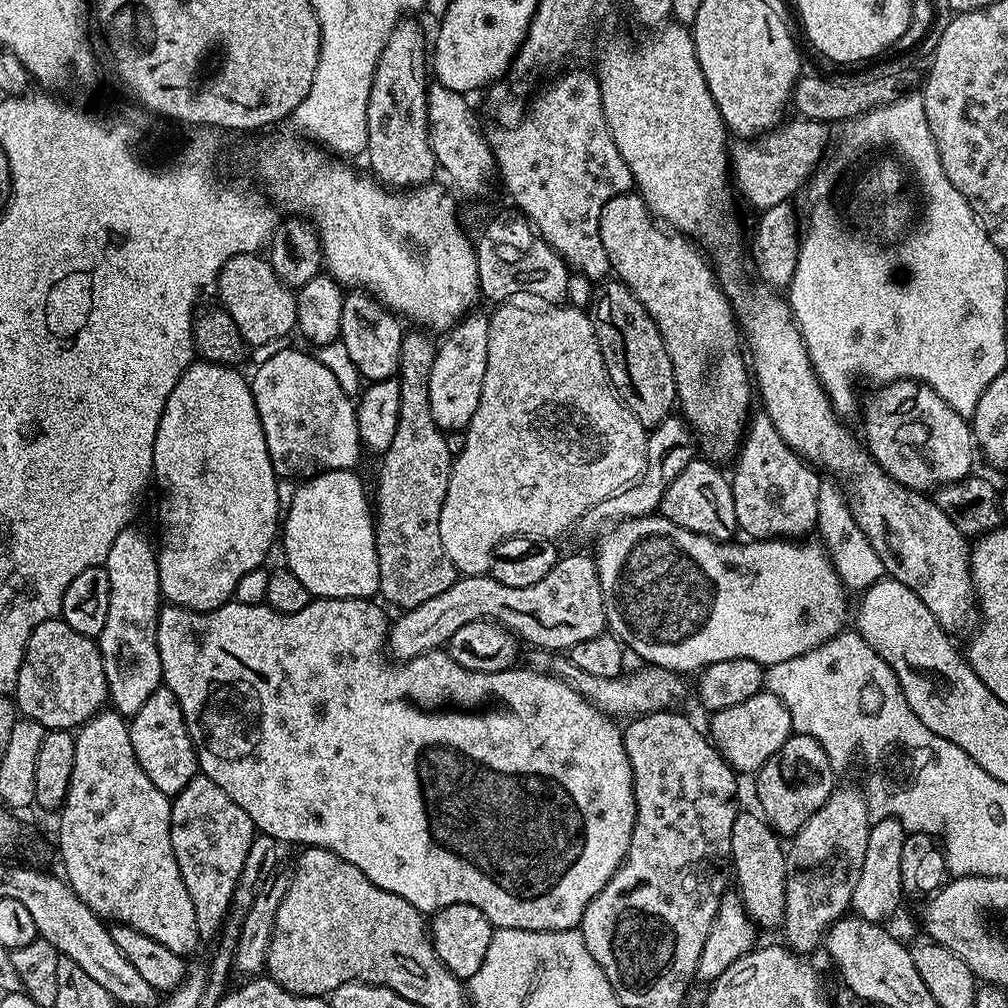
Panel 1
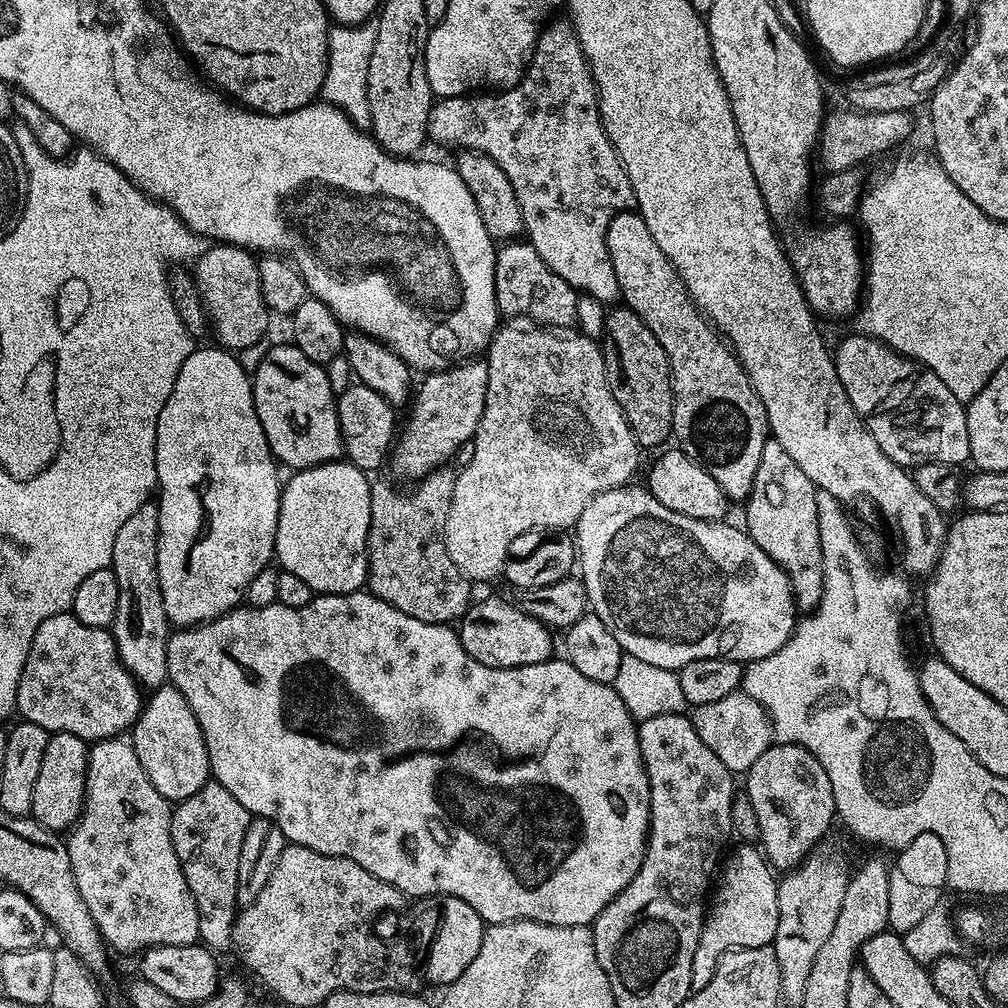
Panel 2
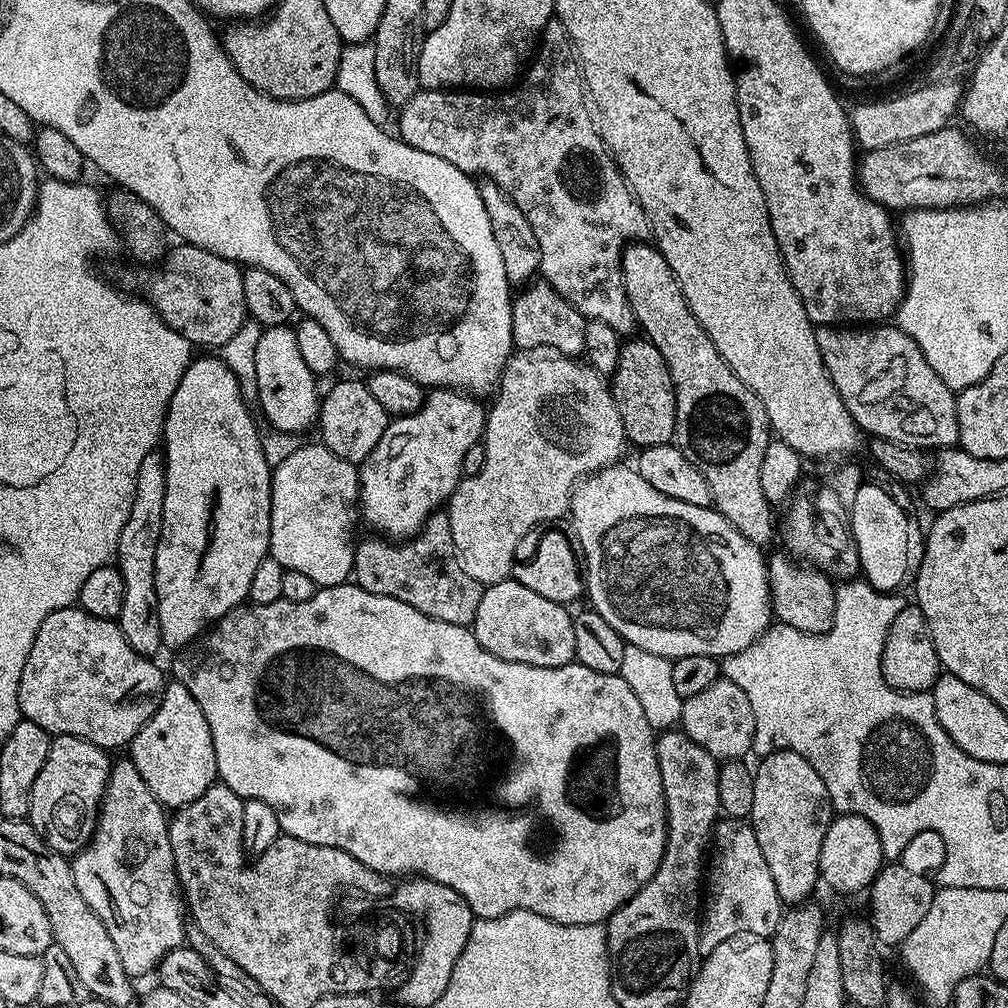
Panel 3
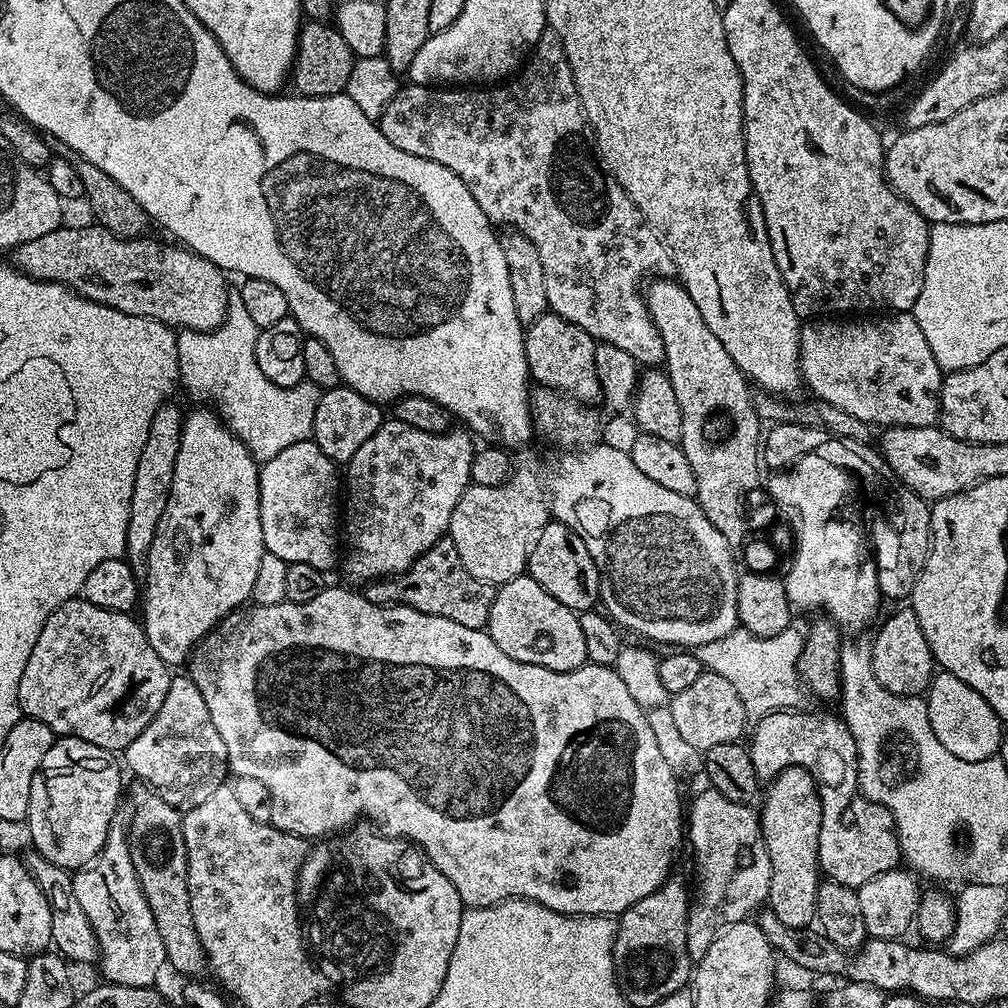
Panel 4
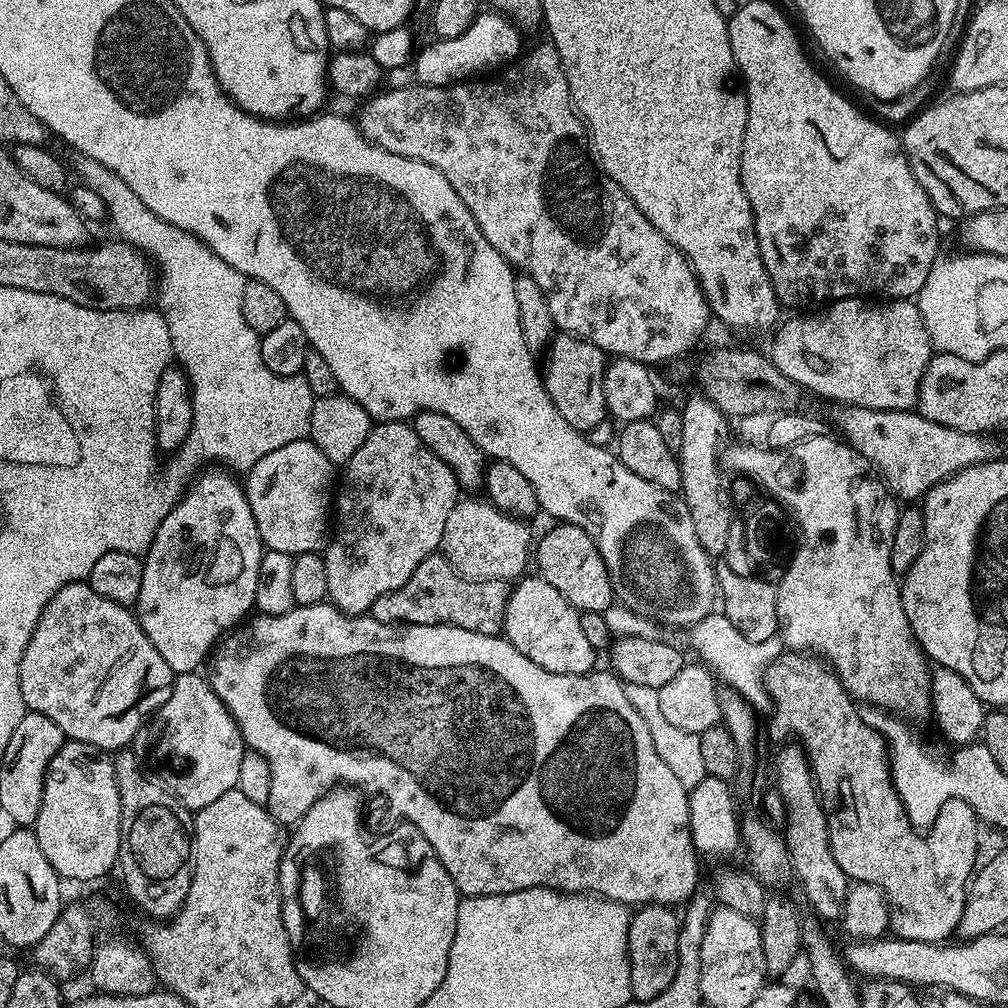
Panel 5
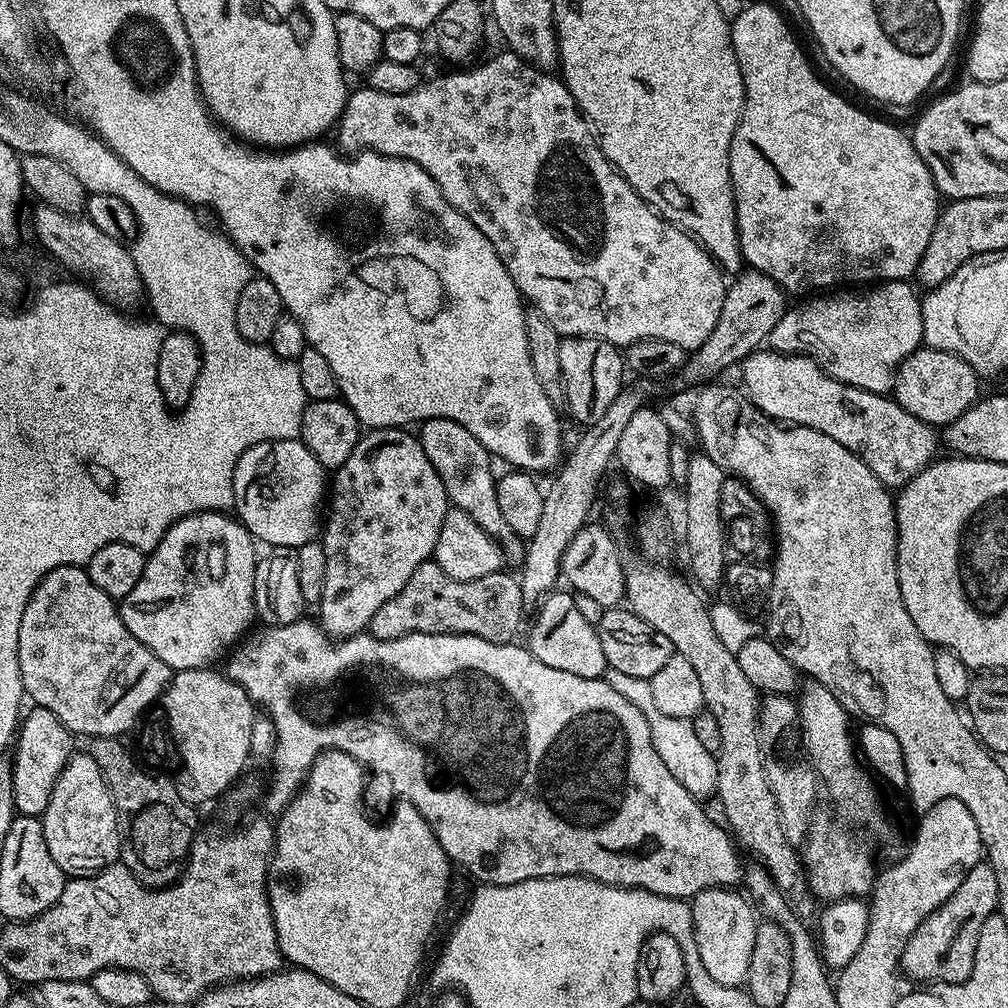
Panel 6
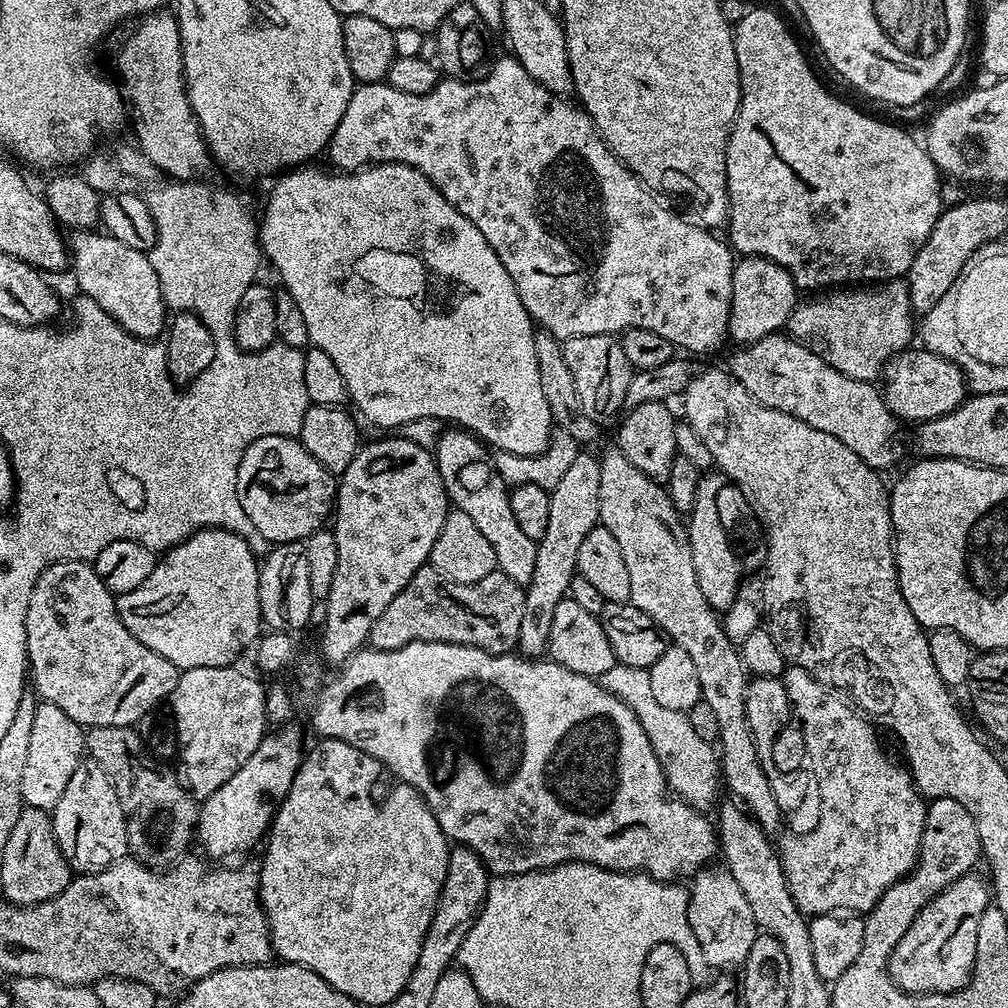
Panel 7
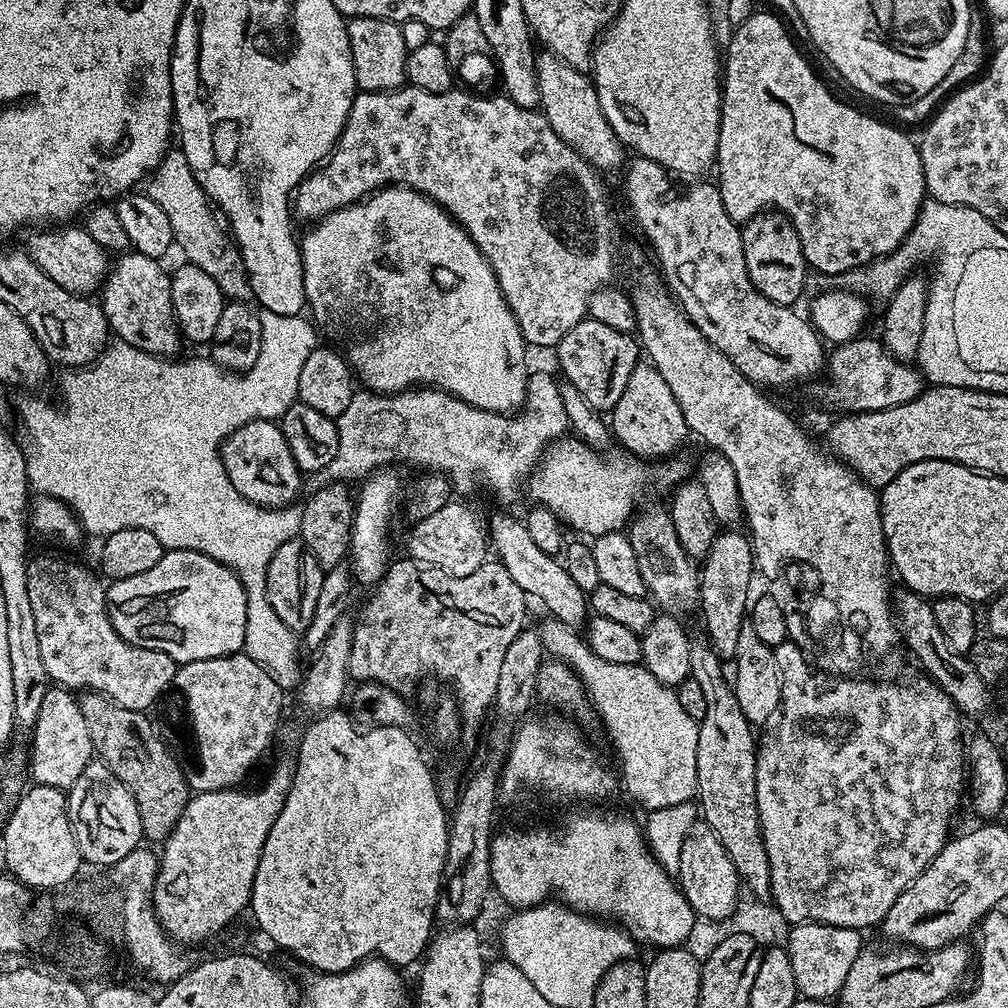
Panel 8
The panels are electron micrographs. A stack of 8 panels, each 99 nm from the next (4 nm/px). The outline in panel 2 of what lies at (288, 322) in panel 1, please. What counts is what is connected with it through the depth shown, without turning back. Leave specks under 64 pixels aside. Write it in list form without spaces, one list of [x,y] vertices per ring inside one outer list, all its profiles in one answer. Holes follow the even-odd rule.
[[[213,243],[194,261],[194,277],[197,290],[207,309],[211,331],[216,331],[216,336],[220,339],[217,341],[223,347],[229,350],[241,350],[269,335],[270,313],[262,298],[262,282],[258,282],[258,260],[249,249],[239,248],[237,244]]]

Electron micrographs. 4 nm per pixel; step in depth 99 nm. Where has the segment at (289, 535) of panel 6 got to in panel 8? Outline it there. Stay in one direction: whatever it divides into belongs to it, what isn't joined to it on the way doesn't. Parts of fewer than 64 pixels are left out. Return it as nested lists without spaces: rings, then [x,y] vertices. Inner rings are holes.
[[[252,420],[225,445],[223,457],[230,482],[234,482],[234,490],[251,504],[267,506],[269,509],[280,508],[290,503],[300,492],[302,471],[296,464],[279,423]]]

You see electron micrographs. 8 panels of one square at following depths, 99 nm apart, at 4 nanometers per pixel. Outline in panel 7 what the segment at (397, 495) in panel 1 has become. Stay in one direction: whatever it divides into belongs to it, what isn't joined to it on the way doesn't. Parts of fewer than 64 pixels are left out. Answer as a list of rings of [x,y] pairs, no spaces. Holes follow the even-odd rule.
[[[425,566],[412,575],[403,590],[386,606],[372,627],[370,644],[377,652],[396,652],[402,646],[424,641],[434,644],[461,644],[480,648],[491,656],[503,656],[516,647],[519,623],[522,622],[525,589],[499,570],[486,574],[473,584],[454,584],[441,576],[435,568]]]

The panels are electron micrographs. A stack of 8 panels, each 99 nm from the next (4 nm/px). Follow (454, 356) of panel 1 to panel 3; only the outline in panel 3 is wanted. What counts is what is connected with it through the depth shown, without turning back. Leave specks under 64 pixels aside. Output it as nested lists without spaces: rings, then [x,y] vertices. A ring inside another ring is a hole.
[[[433,388],[425,395],[424,405],[409,416],[389,419],[378,446],[359,465],[359,515],[373,528],[373,533],[392,542],[403,542],[419,532],[428,517],[452,496],[462,479],[461,468],[466,450],[481,443],[486,408],[477,397],[454,388]]]

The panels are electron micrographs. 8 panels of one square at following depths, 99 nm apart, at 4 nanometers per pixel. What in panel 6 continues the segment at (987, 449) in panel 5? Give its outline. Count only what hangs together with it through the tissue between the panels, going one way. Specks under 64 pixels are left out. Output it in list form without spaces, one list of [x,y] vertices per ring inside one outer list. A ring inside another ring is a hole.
[[[757,350],[743,360],[748,364],[748,379],[744,381],[747,395],[754,398],[754,403],[765,416],[788,426],[813,428],[834,442],[842,442],[846,450],[854,453],[889,490],[899,490],[909,484],[929,464],[933,463],[936,452],[936,432],[933,425],[914,418],[891,395],[879,392],[867,392],[849,384],[838,382],[827,376],[815,360],[805,356],[796,356],[796,364],[788,364],[788,355],[783,360],[772,360],[771,350]]]

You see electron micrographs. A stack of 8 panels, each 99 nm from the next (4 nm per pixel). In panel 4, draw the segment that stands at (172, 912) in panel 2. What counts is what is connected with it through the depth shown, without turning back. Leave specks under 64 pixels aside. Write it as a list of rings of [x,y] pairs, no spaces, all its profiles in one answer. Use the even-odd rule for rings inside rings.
[[[113,823],[104,849],[95,860],[73,875],[74,895],[94,926],[100,947],[98,965],[104,971],[103,979],[118,986],[151,988],[157,983],[155,980],[160,971],[166,968],[168,955],[166,946],[162,944],[162,934],[158,934],[158,922],[154,920],[134,868],[128,845],[128,824],[120,823]]]

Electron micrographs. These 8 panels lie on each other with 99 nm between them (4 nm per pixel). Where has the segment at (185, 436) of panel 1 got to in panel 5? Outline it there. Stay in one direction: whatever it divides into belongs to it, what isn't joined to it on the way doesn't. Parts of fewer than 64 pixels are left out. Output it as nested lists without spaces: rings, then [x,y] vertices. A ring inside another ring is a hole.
[[[201,471],[189,483],[174,510],[162,518],[154,534],[154,542],[143,557],[142,590],[134,605],[146,638],[154,642],[154,650],[166,658],[166,666],[170,666],[176,674],[196,672],[199,664],[201,667],[209,659],[221,637],[237,627],[247,617],[244,615],[253,611],[256,602],[262,552],[256,549],[256,519],[252,516],[248,497],[245,489],[236,485],[237,477],[231,471],[208,471]]]

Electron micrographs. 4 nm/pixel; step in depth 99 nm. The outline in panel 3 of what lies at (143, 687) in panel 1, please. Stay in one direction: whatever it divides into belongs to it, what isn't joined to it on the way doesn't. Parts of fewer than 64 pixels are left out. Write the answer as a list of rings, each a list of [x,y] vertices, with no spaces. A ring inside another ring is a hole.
[[[157,450],[146,454],[146,458],[142,458],[142,466],[138,466],[138,478],[136,479],[136,489],[134,490],[134,502],[130,506],[130,518],[126,518],[126,526],[122,526],[122,534],[118,538],[118,546],[116,547],[116,554],[114,557],[115,567],[120,569],[122,574],[122,586],[124,587],[124,593],[122,594],[122,610],[118,617],[118,623],[122,634],[126,634],[126,642],[130,642],[130,646],[134,646],[134,650],[138,654],[152,658],[157,654],[156,651],[161,651],[162,645],[160,642],[160,627],[158,626],[158,594],[156,593],[156,575],[154,574],[154,558],[158,554],[158,542],[160,541],[160,535],[162,534],[162,514],[164,513],[164,507],[166,506],[166,466],[164,465],[164,453]]]

